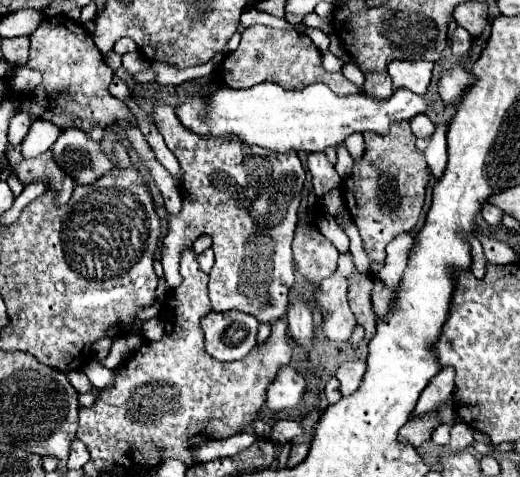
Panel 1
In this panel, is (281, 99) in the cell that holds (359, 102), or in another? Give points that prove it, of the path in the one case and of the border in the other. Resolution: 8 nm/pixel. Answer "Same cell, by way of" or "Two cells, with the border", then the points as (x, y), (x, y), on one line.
Same cell, by way of (320, 104)

